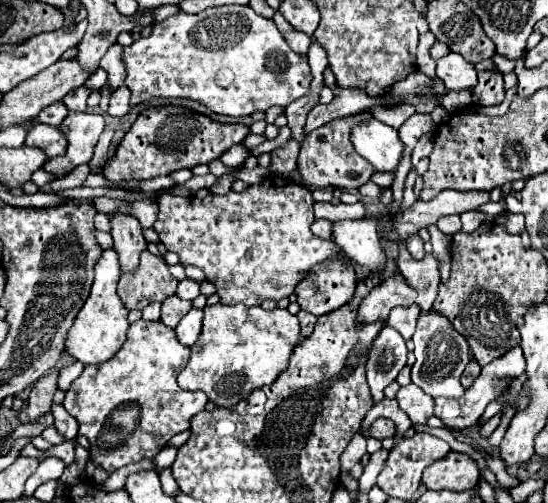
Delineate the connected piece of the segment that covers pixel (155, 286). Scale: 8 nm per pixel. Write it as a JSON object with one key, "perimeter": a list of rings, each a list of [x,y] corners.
{"perimeter":[[[143,251],[135,275],[121,275],[117,295],[127,303],[127,309],[145,309],[149,303],[163,303],[177,289],[177,281],[169,275],[167,263],[151,251]]]}

